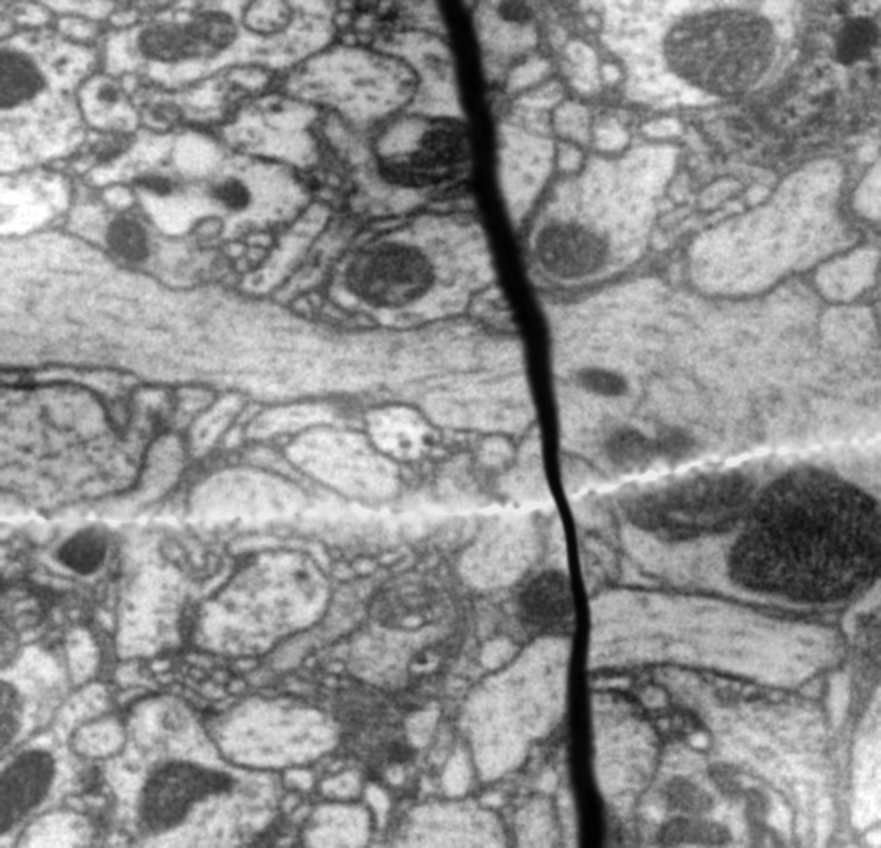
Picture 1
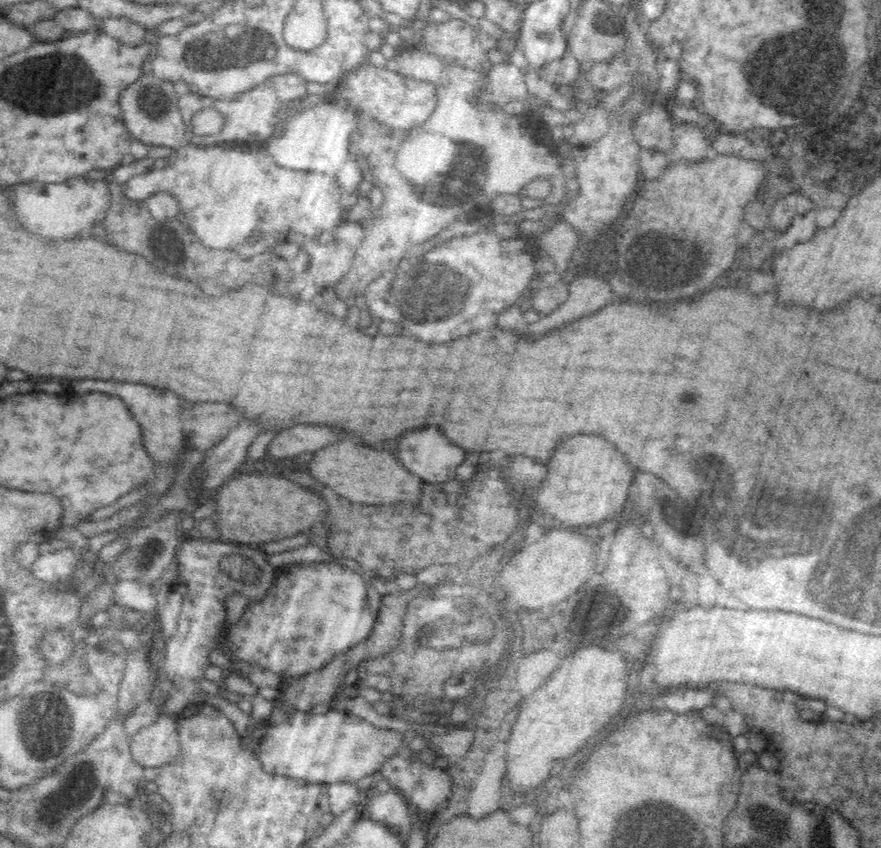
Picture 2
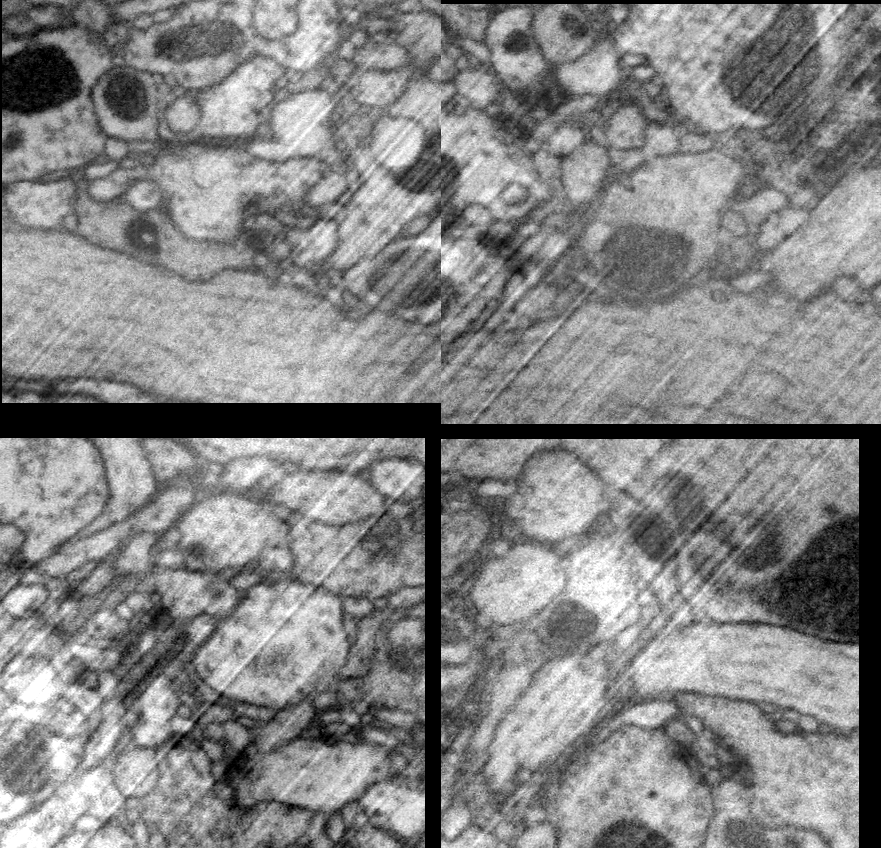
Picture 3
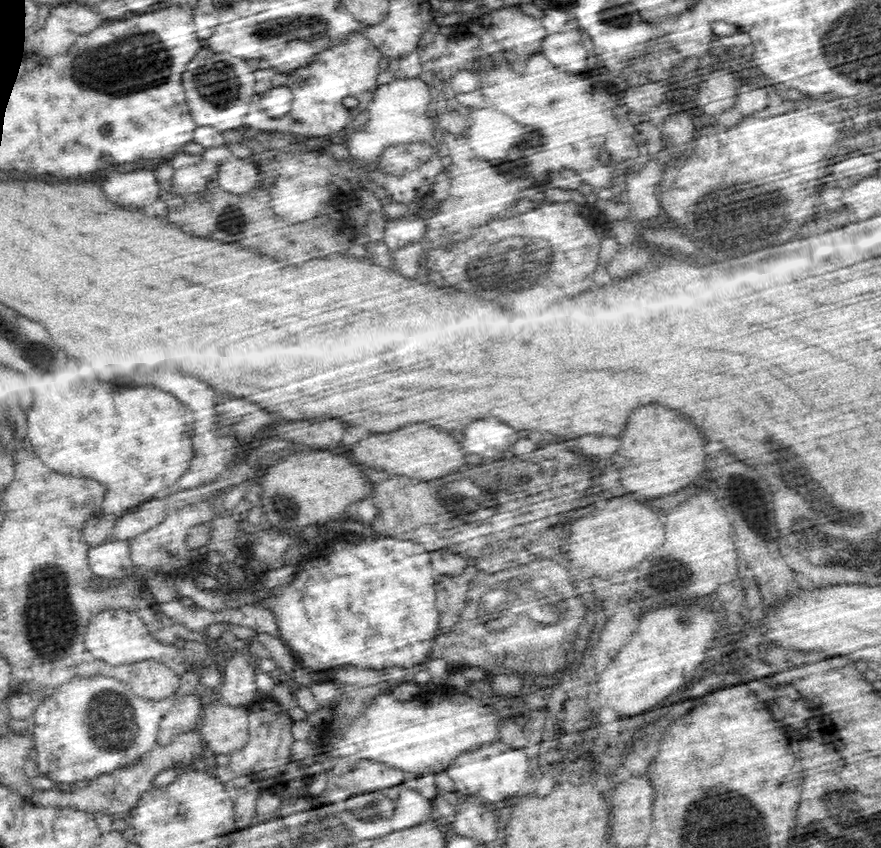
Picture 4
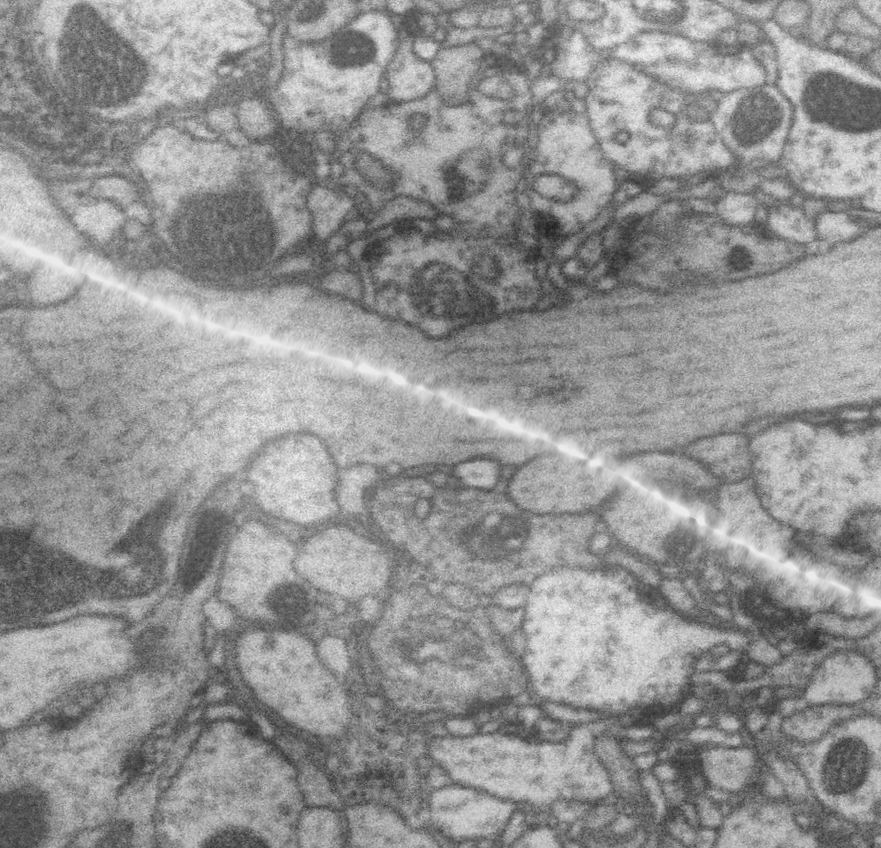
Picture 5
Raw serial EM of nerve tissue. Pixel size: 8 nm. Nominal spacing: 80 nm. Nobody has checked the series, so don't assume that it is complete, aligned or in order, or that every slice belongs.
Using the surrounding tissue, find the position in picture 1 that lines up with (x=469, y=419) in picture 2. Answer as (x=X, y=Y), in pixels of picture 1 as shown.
(x=441, y=399)

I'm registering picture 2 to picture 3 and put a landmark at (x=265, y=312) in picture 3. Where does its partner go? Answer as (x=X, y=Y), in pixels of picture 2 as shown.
(x=283, y=320)

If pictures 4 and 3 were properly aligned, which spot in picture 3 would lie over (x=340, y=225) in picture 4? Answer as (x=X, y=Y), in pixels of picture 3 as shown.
(x=248, y=234)

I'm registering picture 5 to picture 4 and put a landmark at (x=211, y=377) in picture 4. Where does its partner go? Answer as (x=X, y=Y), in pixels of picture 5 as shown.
(x=734, y=414)

